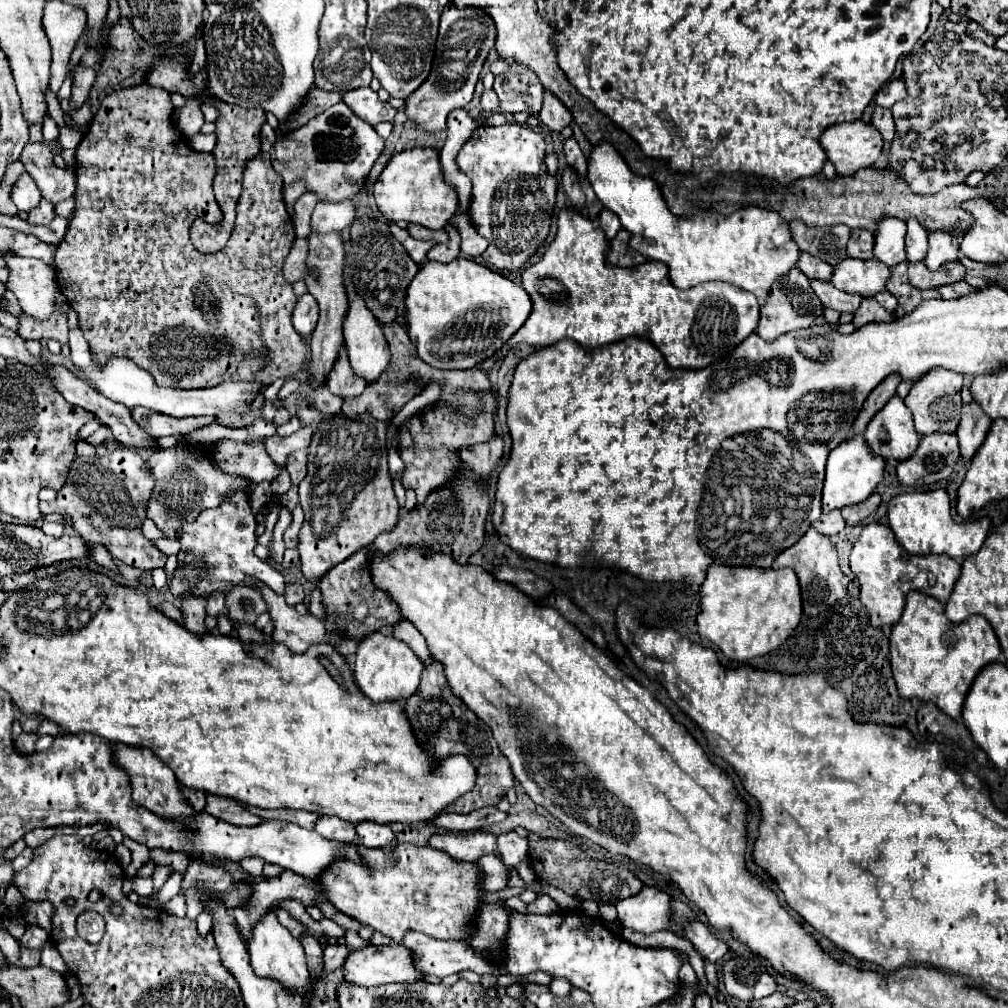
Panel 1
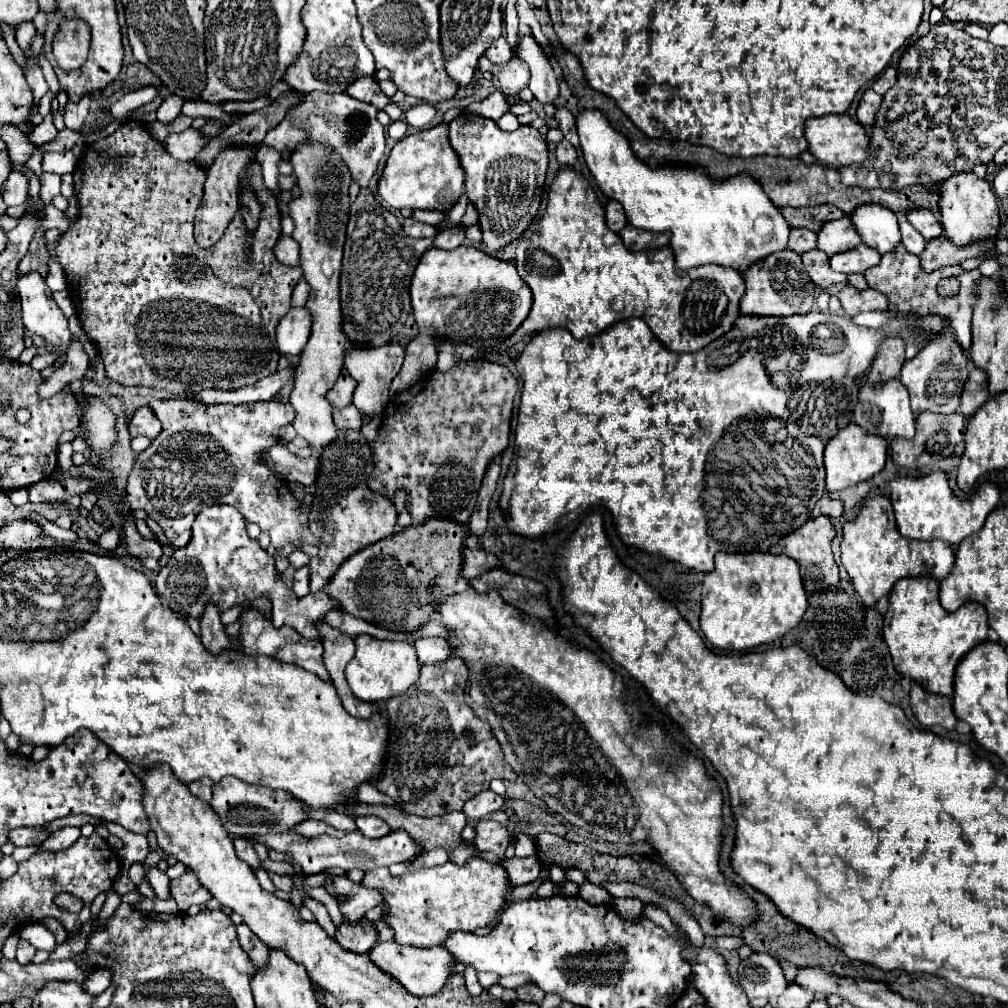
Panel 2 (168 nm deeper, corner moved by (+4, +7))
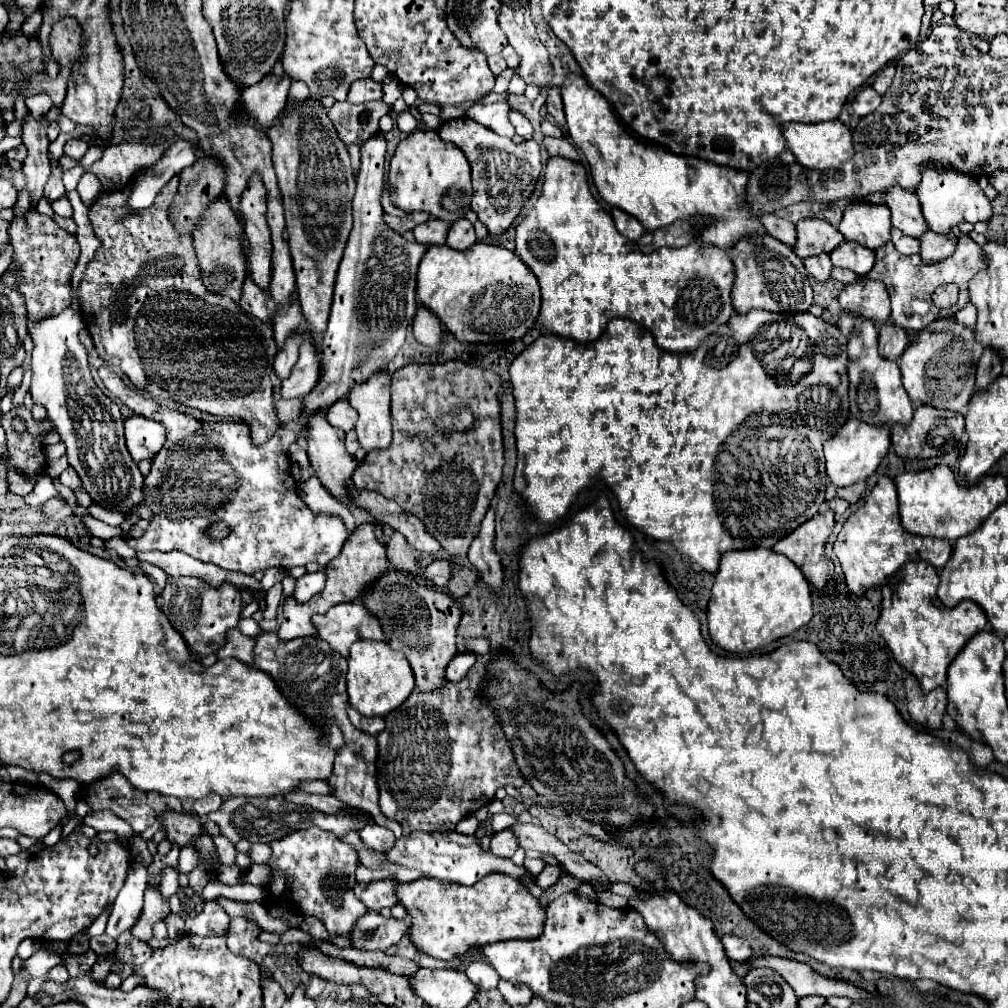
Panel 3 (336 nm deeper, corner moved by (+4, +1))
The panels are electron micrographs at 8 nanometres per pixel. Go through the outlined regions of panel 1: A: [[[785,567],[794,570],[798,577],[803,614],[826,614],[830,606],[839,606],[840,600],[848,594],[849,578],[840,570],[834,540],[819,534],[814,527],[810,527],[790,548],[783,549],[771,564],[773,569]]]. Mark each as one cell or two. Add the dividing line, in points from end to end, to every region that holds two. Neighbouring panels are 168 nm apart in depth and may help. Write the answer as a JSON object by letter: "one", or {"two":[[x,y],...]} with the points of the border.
{"A":"one"}

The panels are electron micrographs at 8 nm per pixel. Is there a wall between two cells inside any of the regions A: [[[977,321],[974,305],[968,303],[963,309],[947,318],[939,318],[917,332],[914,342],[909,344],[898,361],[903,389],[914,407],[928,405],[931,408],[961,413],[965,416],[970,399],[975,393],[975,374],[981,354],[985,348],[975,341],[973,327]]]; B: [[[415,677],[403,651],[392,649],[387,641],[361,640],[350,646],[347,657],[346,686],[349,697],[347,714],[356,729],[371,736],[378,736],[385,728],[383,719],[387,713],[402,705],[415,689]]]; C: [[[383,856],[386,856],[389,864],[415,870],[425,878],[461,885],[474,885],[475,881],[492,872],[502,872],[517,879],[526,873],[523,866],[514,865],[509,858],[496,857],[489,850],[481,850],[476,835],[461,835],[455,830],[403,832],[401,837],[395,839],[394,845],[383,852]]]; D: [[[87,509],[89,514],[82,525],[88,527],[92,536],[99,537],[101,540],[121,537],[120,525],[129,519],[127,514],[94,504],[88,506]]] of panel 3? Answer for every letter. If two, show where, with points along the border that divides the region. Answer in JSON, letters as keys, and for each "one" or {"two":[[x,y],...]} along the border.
{"A":{"two":[[949,317],[962,325],[972,328]]},"B":{"two":[[348,704],[365,716],[379,715],[382,718]]},"C":"one","D":{"two":[[89,514],[103,522],[119,527]]}}

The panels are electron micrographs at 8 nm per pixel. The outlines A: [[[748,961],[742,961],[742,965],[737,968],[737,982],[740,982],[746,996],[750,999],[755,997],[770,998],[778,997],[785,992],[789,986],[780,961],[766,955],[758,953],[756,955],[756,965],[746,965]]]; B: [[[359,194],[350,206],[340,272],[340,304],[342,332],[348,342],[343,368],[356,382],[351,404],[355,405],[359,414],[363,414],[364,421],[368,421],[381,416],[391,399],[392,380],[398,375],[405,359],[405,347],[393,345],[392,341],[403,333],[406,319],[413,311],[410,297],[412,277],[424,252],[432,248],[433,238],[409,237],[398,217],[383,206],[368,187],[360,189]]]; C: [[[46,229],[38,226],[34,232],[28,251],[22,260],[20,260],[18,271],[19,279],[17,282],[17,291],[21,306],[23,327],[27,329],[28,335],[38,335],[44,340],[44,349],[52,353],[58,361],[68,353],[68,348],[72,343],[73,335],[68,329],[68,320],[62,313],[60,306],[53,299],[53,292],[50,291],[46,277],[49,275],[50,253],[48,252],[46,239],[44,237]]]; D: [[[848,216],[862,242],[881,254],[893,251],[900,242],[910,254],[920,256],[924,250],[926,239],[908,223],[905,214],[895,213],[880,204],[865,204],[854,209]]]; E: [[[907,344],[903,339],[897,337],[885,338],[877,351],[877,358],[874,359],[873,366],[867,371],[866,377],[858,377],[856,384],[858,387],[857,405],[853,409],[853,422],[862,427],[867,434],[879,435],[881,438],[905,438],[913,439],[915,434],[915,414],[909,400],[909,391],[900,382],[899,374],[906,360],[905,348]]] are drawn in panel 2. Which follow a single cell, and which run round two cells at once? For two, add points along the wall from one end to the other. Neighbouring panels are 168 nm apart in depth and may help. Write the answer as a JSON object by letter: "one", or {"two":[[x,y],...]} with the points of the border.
{"A":"one","B":{"two":[[391,343],[376,347],[354,347],[350,344],[348,345]]},"C":{"two":[[19,276],[35,271],[44,280]]},"D":{"two":[[897,213],[896,219],[901,241]]},"E":{"two":[[866,377],[870,382],[881,382],[894,377],[898,378]]}}

